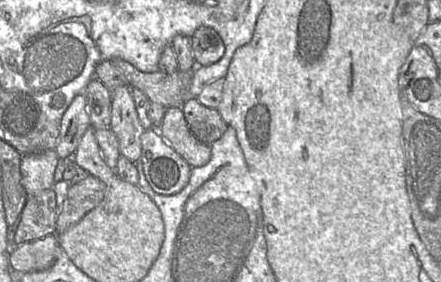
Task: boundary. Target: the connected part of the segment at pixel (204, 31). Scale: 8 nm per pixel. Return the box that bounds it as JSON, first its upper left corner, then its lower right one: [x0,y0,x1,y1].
[191,26,225,66]

